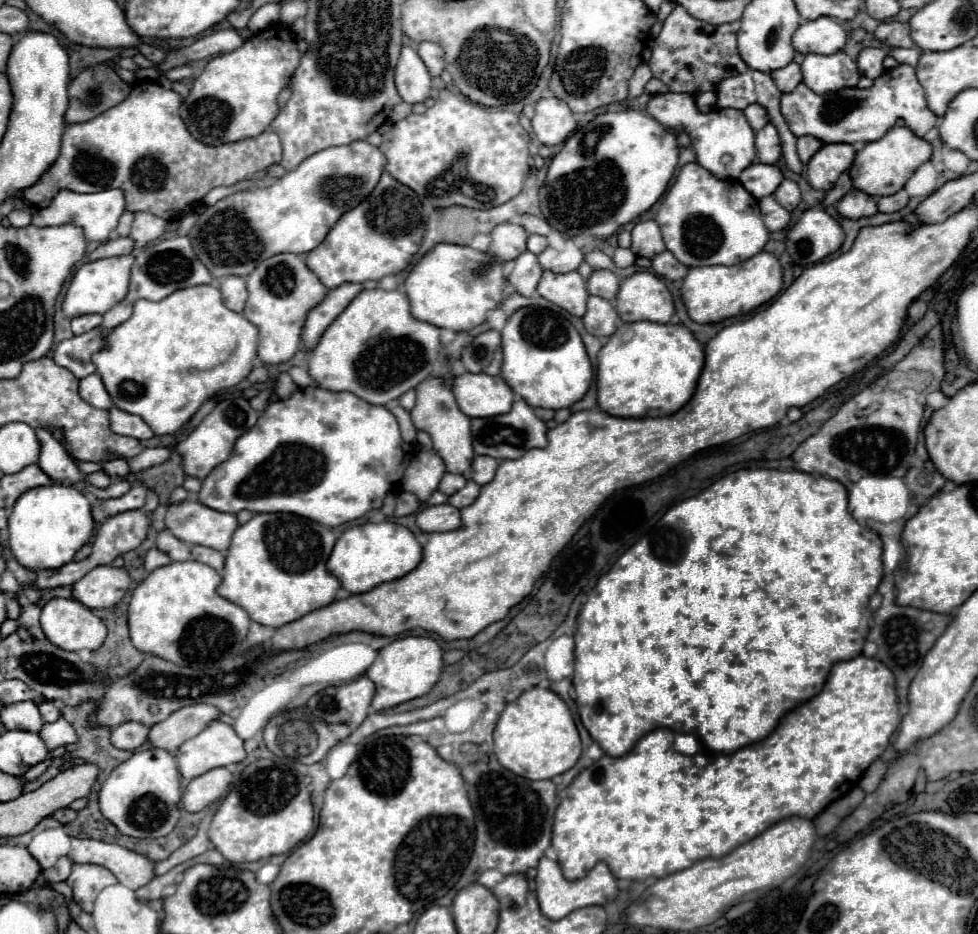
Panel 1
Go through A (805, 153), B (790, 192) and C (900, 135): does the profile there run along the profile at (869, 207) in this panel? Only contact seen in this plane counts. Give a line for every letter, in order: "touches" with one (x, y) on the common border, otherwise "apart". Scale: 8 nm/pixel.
A: apart
B: apart
C: touches (865, 193)

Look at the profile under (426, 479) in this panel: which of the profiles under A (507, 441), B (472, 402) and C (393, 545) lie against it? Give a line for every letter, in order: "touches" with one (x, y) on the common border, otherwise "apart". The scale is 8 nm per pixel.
A: apart
B: apart
C: apart

